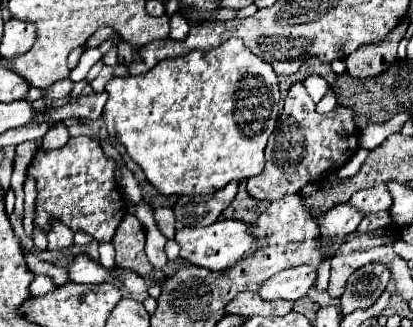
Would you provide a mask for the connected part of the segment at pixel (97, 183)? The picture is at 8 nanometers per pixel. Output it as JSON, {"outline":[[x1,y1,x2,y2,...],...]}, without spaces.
{"outline":[[75,136,63,148,37,150,31,160,27,174,37,180,37,202,35,202,35,224,47,230,49,218,63,220,71,230,85,230,97,242,109,242,127,214,125,198,117,182,113,180,115,162,107,158,97,140,89,136]]}

